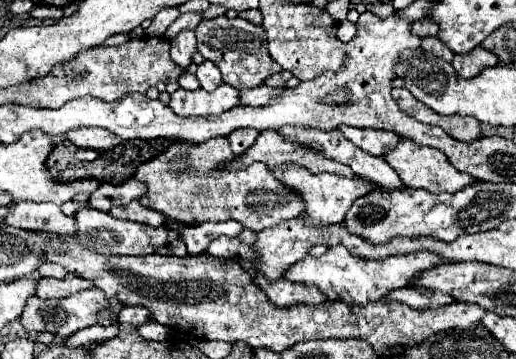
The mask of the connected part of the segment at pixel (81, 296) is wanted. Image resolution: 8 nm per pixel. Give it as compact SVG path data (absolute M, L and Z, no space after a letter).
M92 288L92 290L84 290L84 292L78 292L78 294L72 294L68 298L60 298L60 300L40 300L38 296L30 298L22 316L20 316L20 322L26 330L34 330L34 332L52 332L52 334L58 334L58 336L72 336L74 332L82 330L82 328L88 328L88 326L96 326L98 324L98 310L102 308L112 308L116 314L118 310L122 308L118 302L108 302L104 292L100 288Z

